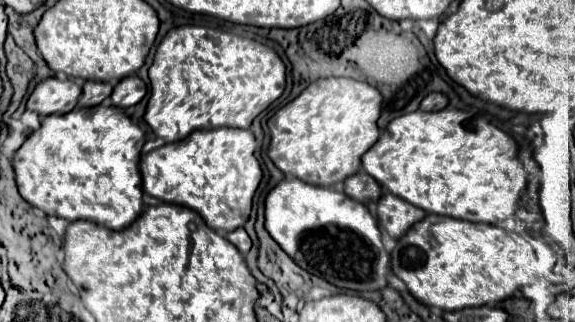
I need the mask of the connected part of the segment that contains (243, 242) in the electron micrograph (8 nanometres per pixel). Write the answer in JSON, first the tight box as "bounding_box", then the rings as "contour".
{"bounding_box":[226,227,252,255],"contour":[[[240,227],[240,229],[236,229],[236,231],[230,231],[228,235],[226,235],[226,239],[242,253],[242,255],[246,255],[248,251],[250,251],[250,247],[252,247],[252,241],[250,241],[250,237],[246,235],[246,231]]]}

